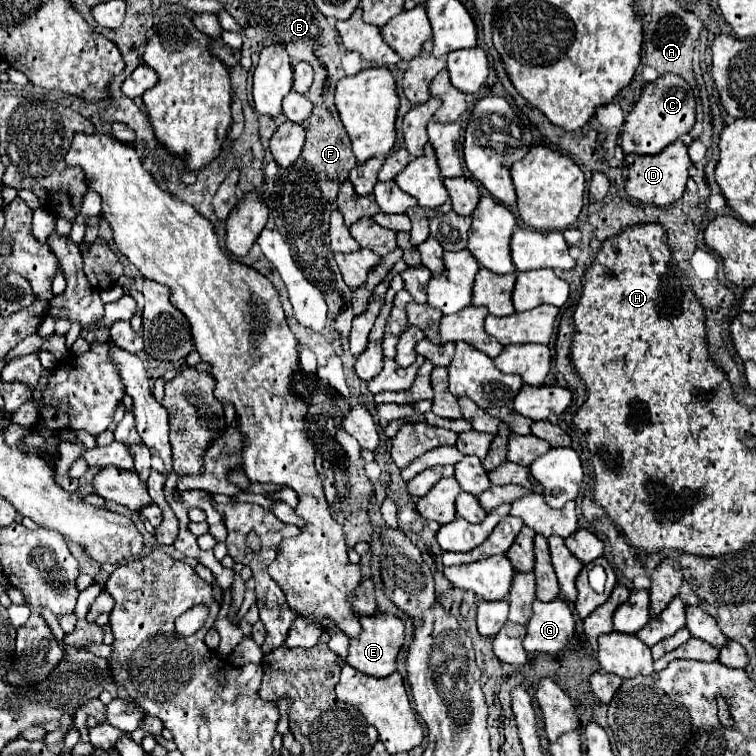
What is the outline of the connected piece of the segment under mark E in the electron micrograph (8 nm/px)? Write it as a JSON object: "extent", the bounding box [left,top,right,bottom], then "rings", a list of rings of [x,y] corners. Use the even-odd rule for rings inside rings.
{"extent":[347,613,405,677],"rings":[[[375,613],[375,615],[357,615],[361,623],[361,633],[355,639],[349,639],[349,651],[347,651],[347,665],[353,669],[373,675],[373,677],[387,677],[395,671],[395,659],[397,653],[405,641],[405,625],[389,613]]]}

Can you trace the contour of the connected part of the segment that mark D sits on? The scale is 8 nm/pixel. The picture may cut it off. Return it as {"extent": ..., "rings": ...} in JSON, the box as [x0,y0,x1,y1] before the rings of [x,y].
{"extent":[625,139,691,207],"rings":[[[677,139],[675,143],[671,143],[671,147],[665,147],[665,151],[657,155],[625,155],[625,165],[629,169],[629,177],[625,181],[625,193],[641,203],[663,207],[671,205],[683,195],[689,179],[691,159],[687,155],[685,143]]]}

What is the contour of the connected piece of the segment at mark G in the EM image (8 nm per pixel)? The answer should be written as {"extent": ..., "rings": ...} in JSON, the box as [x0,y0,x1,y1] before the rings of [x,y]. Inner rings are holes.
{"extent":[523,599,575,653],"rings":[[[563,599],[549,603],[533,601],[533,615],[527,623],[523,647],[527,653],[559,653],[575,633],[575,621]]]}

